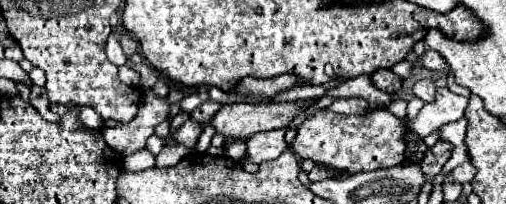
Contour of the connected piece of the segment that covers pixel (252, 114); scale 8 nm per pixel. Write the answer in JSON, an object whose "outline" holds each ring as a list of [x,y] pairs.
{"outline":[[[311,101],[299,103],[269,103],[269,105],[249,105],[249,103],[231,103],[223,105],[211,117],[215,133],[225,135],[227,139],[249,139],[259,131],[283,129],[291,123],[297,109],[309,105]]]}

